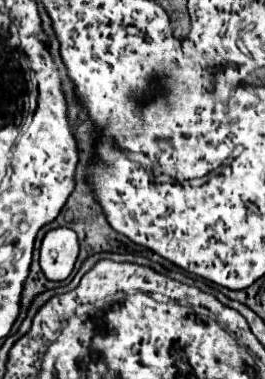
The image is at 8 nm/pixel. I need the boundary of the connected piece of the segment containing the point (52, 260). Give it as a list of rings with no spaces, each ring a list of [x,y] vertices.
[[[54,228],[46,232],[40,246],[40,268],[48,280],[64,280],[70,276],[78,258],[78,238],[70,228]]]

